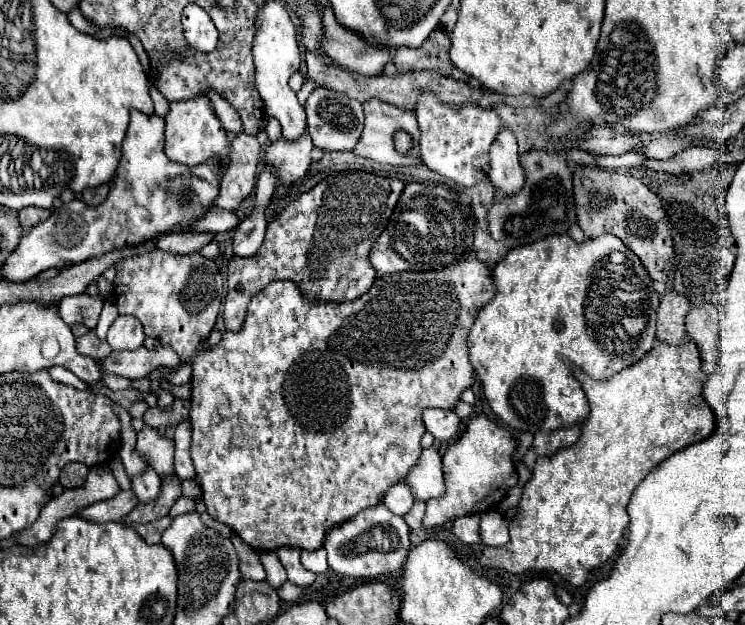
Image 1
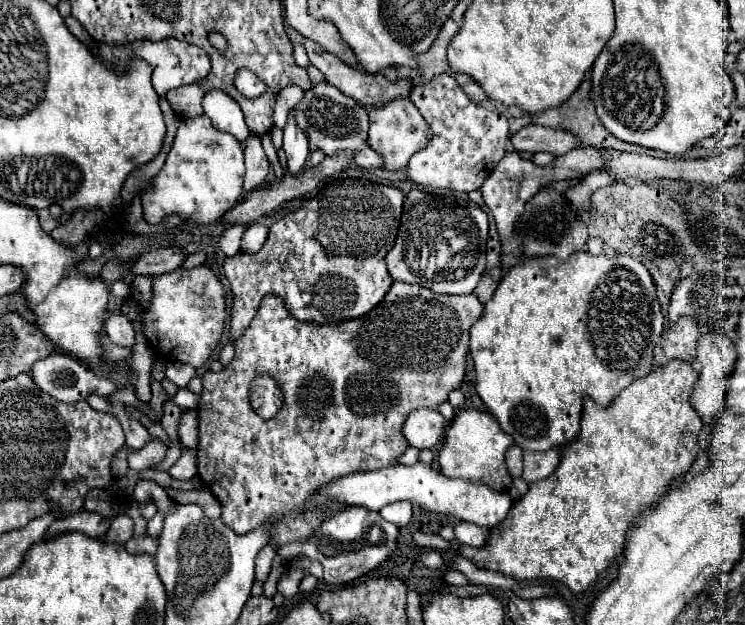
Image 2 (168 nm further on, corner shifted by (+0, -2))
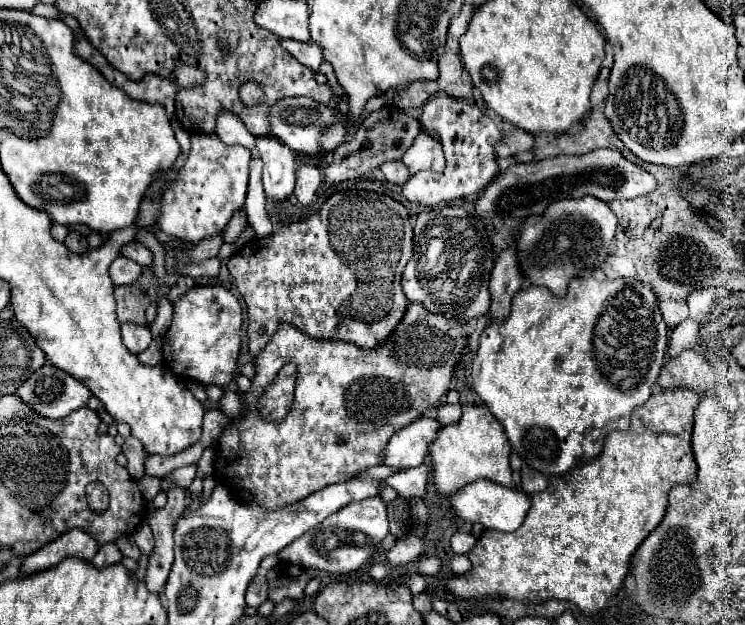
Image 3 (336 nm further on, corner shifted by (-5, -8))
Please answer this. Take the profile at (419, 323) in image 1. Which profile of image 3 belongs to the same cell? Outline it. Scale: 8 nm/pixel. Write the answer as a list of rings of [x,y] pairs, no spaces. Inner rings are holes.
[[[408,303],[398,327],[378,349],[362,349],[346,341],[312,339],[294,325],[280,323],[266,347],[262,347],[262,351],[254,357],[256,373],[252,377],[252,389],[238,393],[244,403],[244,411],[230,419],[214,445],[216,481],[242,505],[256,505],[270,511],[294,505],[330,483],[350,481],[360,471],[382,465],[382,453],[390,437],[398,429],[414,423],[424,411],[440,405],[452,383],[454,369],[462,359],[466,341],[466,323],[440,313],[428,313],[428,309],[420,303]],[[286,363],[296,365],[296,393],[292,409],[280,423],[262,421],[256,413],[256,399]]]

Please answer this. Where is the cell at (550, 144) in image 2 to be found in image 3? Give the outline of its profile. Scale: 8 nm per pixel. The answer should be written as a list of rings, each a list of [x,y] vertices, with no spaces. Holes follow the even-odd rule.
[[[508,131],[504,133],[502,141],[498,143],[498,157],[512,157],[522,151],[534,149],[534,135],[528,131]]]

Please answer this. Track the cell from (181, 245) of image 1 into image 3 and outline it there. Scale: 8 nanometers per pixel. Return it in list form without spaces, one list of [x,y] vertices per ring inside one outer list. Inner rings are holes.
[[[120,255],[118,259],[114,259],[114,263],[110,265],[110,277],[114,281],[114,285],[130,285],[134,283],[140,275],[142,275],[142,265],[138,265],[136,261]]]

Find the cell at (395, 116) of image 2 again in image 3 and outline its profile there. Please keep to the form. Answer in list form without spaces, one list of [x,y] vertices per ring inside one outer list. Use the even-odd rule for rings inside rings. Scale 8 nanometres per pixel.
[[[420,131],[420,135],[414,139],[412,147],[404,153],[400,161],[410,169],[410,173],[416,173],[422,169],[442,171],[446,165],[442,143],[436,141],[432,135],[428,135],[426,131]]]

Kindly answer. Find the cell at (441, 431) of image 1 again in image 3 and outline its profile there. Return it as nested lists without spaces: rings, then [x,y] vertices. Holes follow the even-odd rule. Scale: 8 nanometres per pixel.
[[[420,417],[394,433],[384,453],[384,465],[400,469],[422,465],[428,455],[428,447],[434,443],[440,427],[442,425],[436,419]]]

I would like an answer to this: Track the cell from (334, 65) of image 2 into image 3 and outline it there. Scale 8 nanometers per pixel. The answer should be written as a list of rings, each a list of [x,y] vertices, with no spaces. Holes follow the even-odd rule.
[[[280,39],[280,43],[288,53],[292,53],[300,63],[310,67],[312,71],[318,71],[320,65],[324,63],[324,53],[322,53],[320,45],[300,43],[300,41],[294,41],[294,39]]]

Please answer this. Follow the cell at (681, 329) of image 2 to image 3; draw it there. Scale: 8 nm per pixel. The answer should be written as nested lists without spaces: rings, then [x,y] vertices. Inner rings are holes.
[[[684,349],[678,357],[664,363],[658,381],[664,389],[690,387],[702,395],[706,389],[714,387],[714,369],[700,353],[694,349]]]

